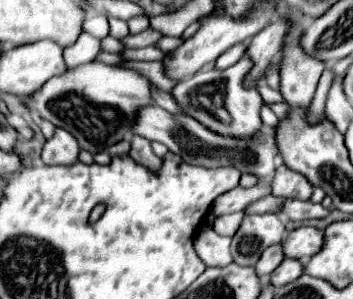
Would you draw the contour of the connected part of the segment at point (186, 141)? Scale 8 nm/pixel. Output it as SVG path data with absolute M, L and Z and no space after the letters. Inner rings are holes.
M158 105L144 107L132 131L146 137L148 141L164 143L172 153L180 155L186 163L192 163L196 167L236 167L240 173L252 173L258 179L270 177L274 173L274 161L278 155L276 141L270 133L264 131L258 131L250 139L216 135L214 131L208 131L208 127L204 127L202 123L196 123L196 119L192 119L190 115L172 115Z

